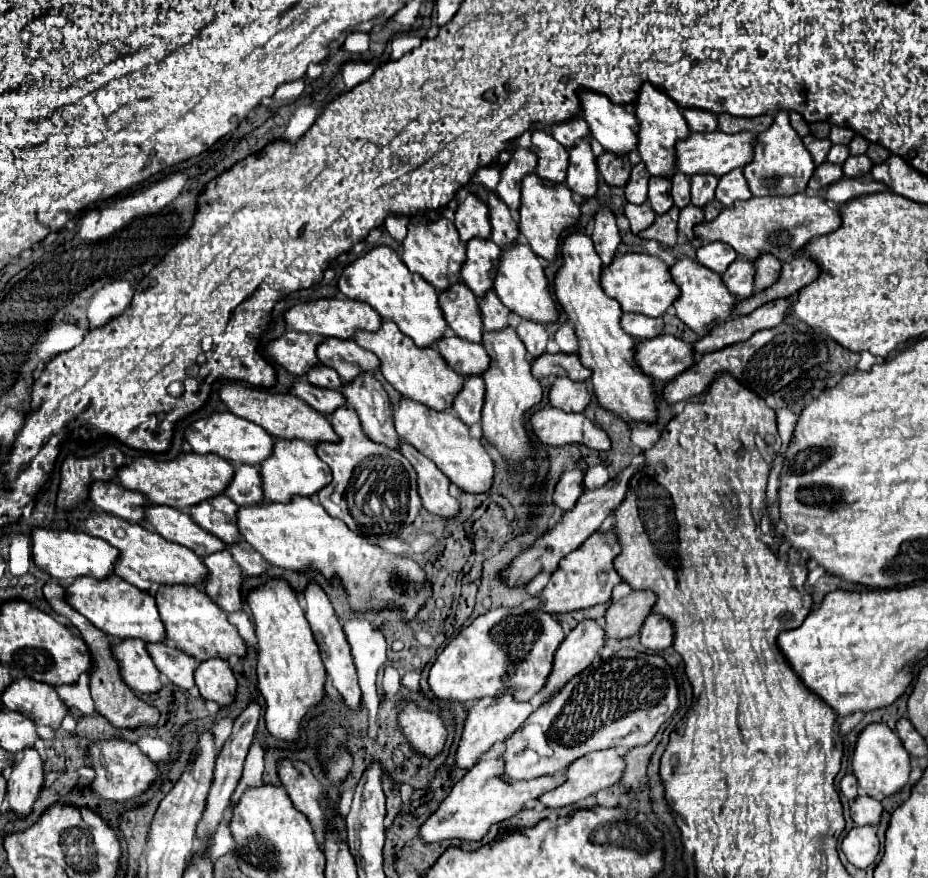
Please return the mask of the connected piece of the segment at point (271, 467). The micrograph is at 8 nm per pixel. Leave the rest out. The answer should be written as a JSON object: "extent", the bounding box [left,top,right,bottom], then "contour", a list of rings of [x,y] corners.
{"extent":[261,440,331,502],"contour":[[[275,440],[275,448],[271,458],[261,462],[261,478],[263,478],[263,490],[267,502],[291,502],[293,496],[313,496],[321,488],[325,488],[331,482],[331,470],[329,466],[317,456],[315,448],[303,440]]]}

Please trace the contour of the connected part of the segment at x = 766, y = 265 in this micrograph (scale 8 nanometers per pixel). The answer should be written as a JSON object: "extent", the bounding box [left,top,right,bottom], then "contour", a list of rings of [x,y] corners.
{"extent":[755,254,781,292],"contour":[[[763,254],[759,260],[755,260],[755,268],[757,268],[755,292],[767,290],[773,282],[777,282],[777,278],[781,274],[781,262],[771,254]]]}

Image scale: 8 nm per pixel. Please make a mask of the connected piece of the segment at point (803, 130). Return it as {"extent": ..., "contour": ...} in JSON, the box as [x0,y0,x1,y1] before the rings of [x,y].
{"extent":[789,112,809,138],"contour":[[[789,112],[789,116],[791,116],[791,126],[795,128],[795,132],[797,132],[801,138],[809,136],[809,126],[807,126],[807,122],[801,118],[801,114]]]}

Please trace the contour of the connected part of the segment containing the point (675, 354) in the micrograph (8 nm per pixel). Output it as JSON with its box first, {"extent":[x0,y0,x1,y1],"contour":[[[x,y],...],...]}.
{"extent":[635,334,695,382],"contour":[[[663,334],[653,340],[637,342],[635,360],[651,378],[671,382],[671,378],[677,378],[695,364],[695,354],[689,342]]]}

